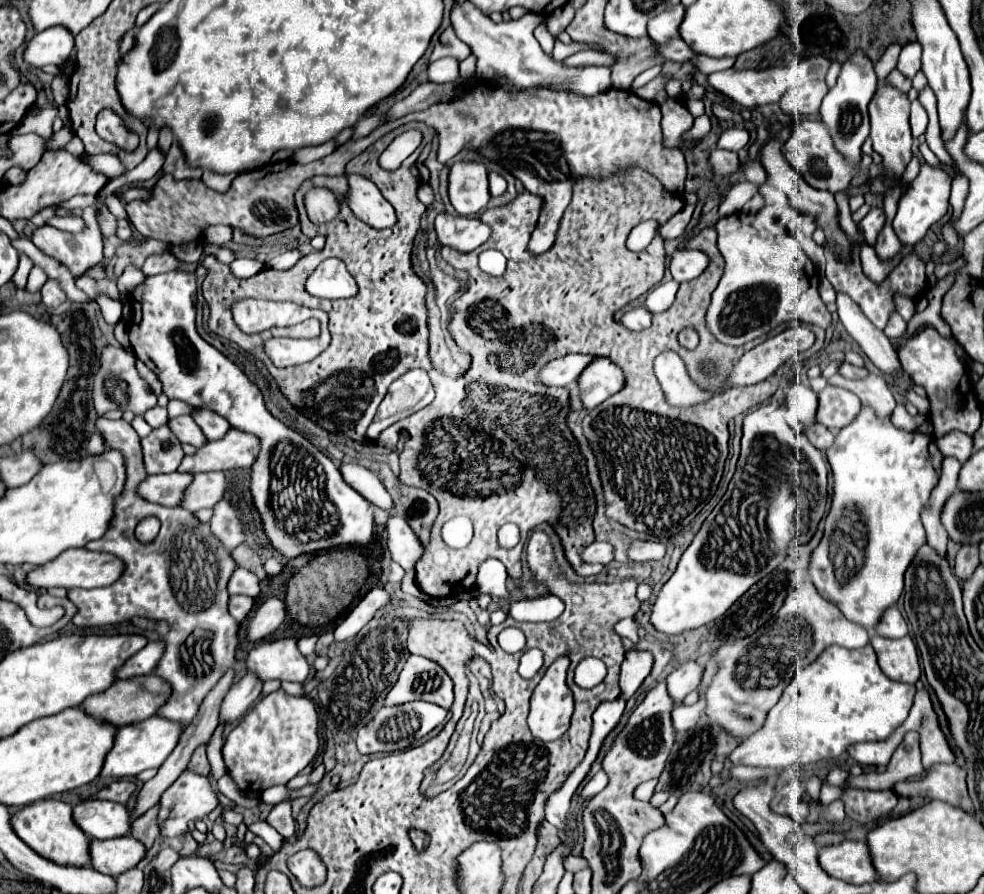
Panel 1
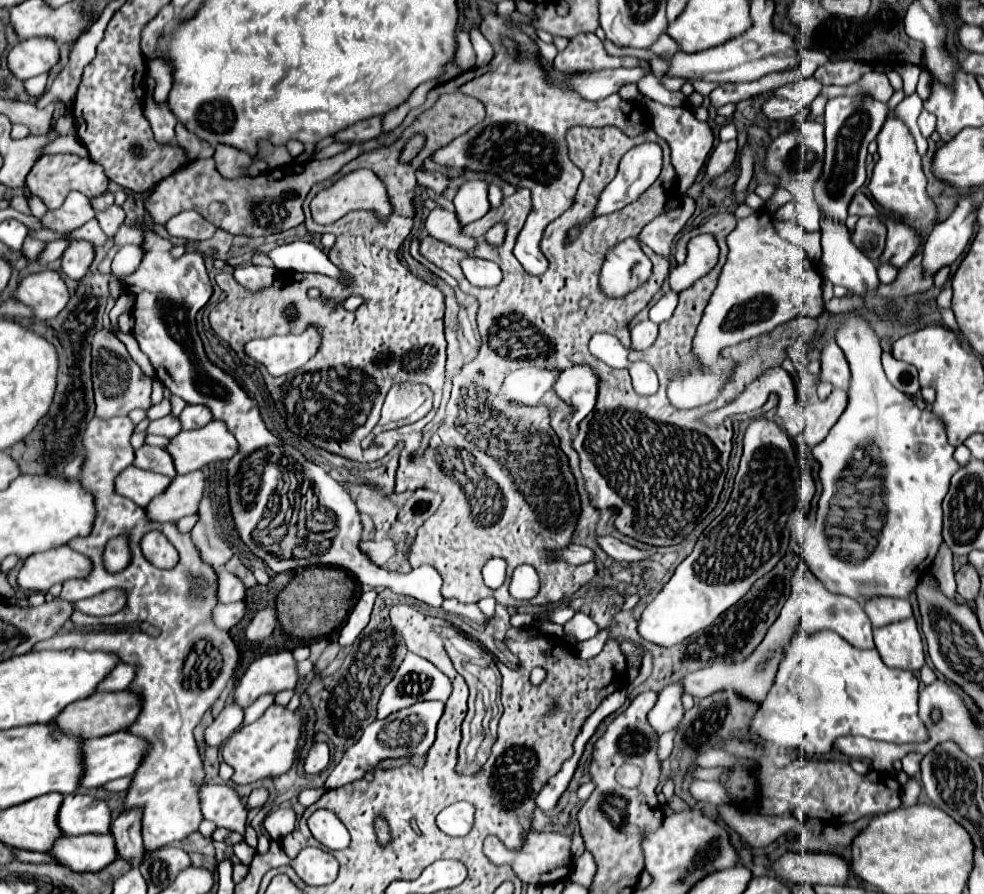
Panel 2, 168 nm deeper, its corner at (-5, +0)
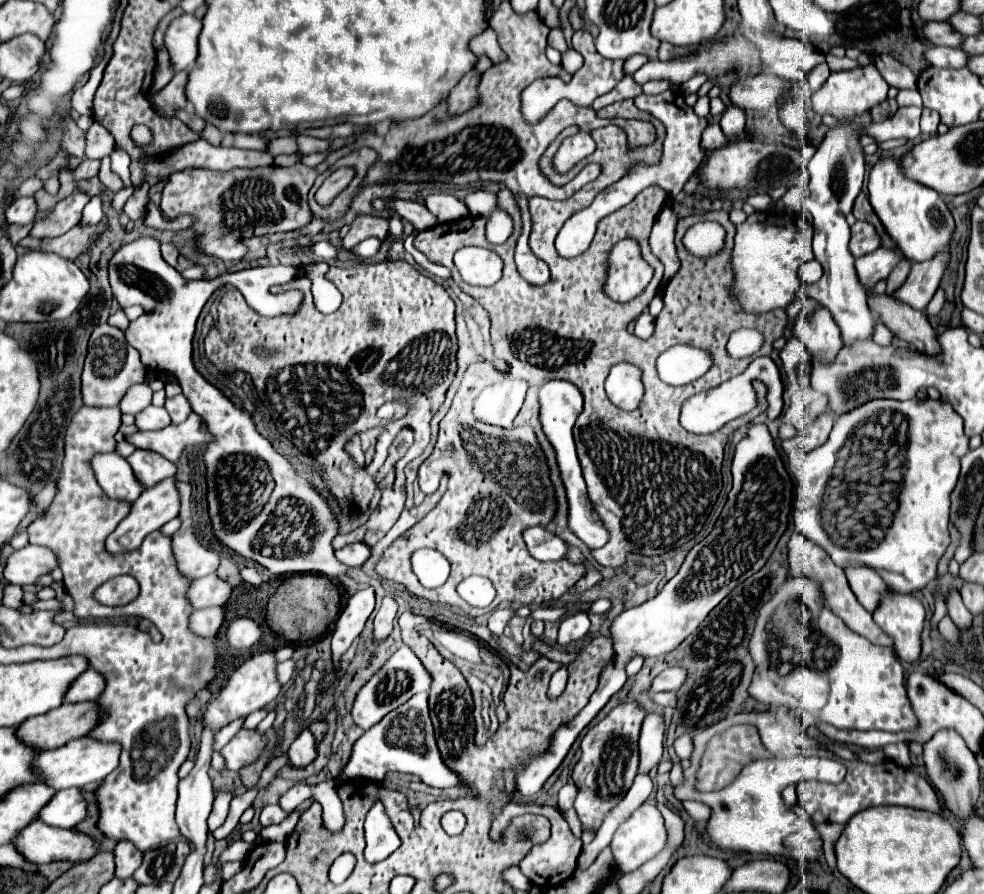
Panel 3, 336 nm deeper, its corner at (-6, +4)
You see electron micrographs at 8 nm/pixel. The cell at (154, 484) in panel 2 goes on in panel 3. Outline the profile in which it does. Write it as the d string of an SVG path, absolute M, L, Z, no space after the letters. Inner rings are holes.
M115 452L97 454L91 458L89 464L93 468L93 474L95 474L99 486L103 488L103 492L109 498L133 502L143 492L141 484L137 484L135 476L133 476L131 466L119 454L115 454Z

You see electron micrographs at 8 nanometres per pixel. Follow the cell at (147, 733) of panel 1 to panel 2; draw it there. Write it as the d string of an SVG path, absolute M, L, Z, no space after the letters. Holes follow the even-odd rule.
M122 730L122 732L94 738L94 740L84 740L82 746L84 746L84 764L86 764L86 772L82 776L82 786L98 788L110 780L116 780L122 776L134 776L136 770L140 768L140 764L144 762L152 744L142 736Z

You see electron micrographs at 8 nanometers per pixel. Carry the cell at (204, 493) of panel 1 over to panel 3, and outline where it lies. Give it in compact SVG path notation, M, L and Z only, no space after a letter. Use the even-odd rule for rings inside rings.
M167 478L167 480L159 482L159 484L155 484L153 488L147 488L135 502L131 502L129 514L109 534L109 538L107 538L107 550L111 554L137 550L147 534L159 530L163 524L167 524L169 520L173 520L177 514L179 514L179 492L175 488L175 478Z

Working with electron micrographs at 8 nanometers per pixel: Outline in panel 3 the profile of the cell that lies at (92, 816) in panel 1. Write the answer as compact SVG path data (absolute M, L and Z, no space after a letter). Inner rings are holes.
M67 788L67 790L59 790L39 810L39 818L49 826L73 828L85 818L85 812L87 812L87 802L83 800L81 790Z

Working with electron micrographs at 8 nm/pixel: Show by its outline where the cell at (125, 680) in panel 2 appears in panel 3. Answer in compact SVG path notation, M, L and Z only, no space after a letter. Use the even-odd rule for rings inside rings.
M89 668L69 684L67 692L63 694L63 704L77 704L77 702L95 700L103 692L103 688L105 688L103 676L99 676L99 672Z

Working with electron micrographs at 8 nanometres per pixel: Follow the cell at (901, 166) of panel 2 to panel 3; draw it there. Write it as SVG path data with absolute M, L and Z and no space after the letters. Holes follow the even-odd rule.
M893 156L879 160L873 166L867 188L875 214L879 216L881 224L885 226L897 248L905 254L905 258L913 262L925 262L949 248L955 232L955 220L951 210L937 192L931 192L931 188L923 188L921 184L911 184L911 180L903 180L903 172L899 172Z

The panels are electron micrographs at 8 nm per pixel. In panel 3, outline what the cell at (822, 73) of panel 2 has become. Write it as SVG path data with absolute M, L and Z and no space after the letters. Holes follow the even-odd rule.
M821 62L821 64L817 64L811 72L809 72L809 88L811 88L811 92L815 92L815 90L819 90L821 88L821 84L827 80L827 76L829 76L829 66L825 64L825 62Z

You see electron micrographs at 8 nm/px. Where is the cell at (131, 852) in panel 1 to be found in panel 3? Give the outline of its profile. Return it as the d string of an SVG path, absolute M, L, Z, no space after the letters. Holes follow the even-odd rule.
M33 820L23 828L13 838L13 846L21 856L37 864L49 864L53 860L87 862L97 854L97 842L89 836L75 830L53 828L41 820Z

